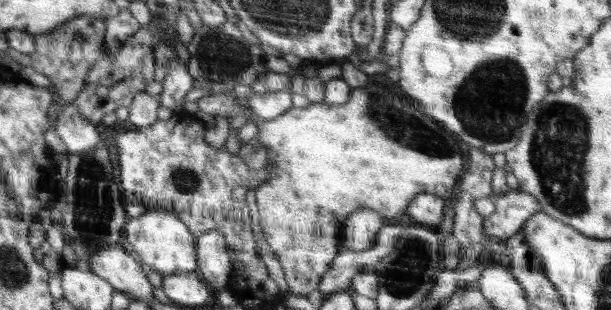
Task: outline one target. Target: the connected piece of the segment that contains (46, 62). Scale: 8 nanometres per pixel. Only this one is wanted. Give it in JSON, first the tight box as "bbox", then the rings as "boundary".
{"bbox":[27,16,106,102],"boundary":[[[81,16],[73,18],[63,26],[49,32],[34,35],[35,50],[27,58],[27,66],[44,74],[57,89],[57,95],[61,95],[60,102],[74,100],[85,82],[86,74],[100,57],[100,51],[104,46],[106,22],[104,18],[95,16]]]}

